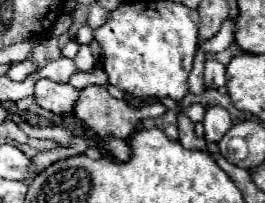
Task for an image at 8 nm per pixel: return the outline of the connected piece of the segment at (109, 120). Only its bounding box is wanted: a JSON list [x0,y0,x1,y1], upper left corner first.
[74,86,166,138]

